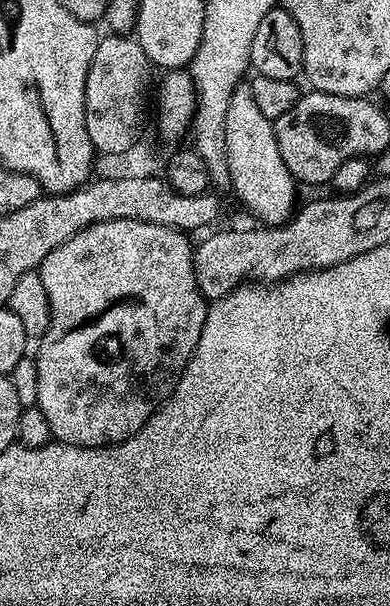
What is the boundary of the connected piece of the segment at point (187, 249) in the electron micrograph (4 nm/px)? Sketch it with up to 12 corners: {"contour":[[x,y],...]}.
{"contour":[[97,222],[44,256],[37,413],[132,437],[208,309],[185,233]]}

